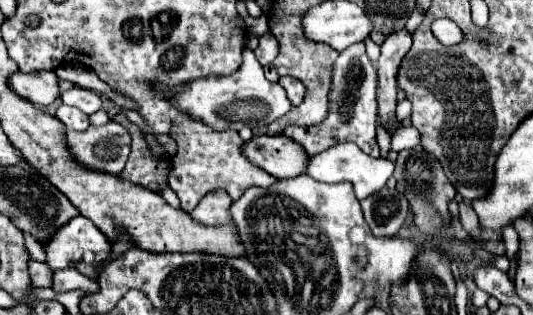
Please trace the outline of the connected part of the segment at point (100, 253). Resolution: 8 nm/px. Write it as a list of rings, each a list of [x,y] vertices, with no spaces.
[[[75,216],[71,222],[63,224],[47,244],[43,244],[47,256],[45,264],[51,270],[71,268],[77,262],[99,264],[109,256],[109,240],[87,220],[85,216]]]

